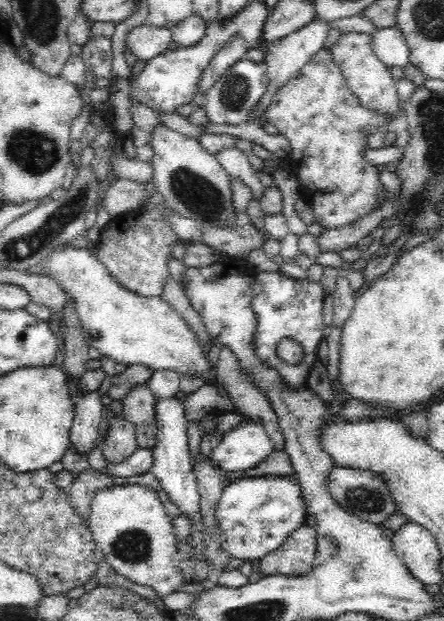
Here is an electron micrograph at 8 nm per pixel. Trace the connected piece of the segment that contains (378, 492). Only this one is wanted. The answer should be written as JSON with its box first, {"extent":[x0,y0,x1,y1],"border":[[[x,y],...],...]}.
{"extent":[329,466,398,524],"border":[[[337,466],[329,474],[329,477],[331,478],[329,485],[331,485],[335,501],[341,503],[347,511],[357,518],[379,524],[386,521],[394,512],[398,512],[389,487],[384,483],[382,476],[375,474],[372,470]]]}

